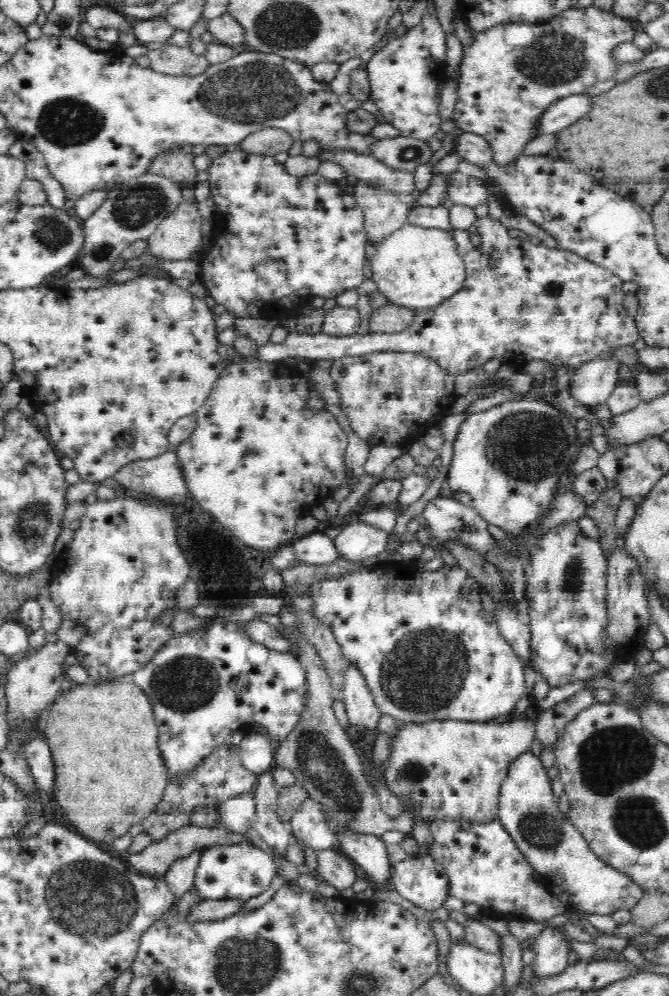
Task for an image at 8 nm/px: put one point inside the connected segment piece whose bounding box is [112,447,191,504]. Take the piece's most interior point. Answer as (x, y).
(160, 477)

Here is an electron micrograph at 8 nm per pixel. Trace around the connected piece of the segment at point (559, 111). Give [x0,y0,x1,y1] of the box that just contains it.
[540,93,591,135]

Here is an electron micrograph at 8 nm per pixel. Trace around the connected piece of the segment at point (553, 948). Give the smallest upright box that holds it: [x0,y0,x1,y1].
[531,926,570,977]

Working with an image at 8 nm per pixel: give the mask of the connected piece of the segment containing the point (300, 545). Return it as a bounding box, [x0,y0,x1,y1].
[292,531,340,564]

